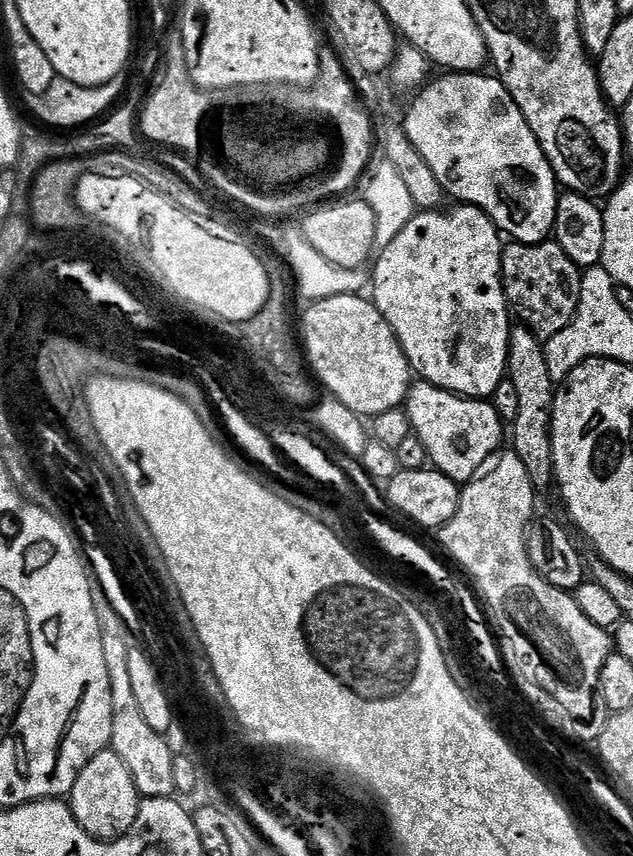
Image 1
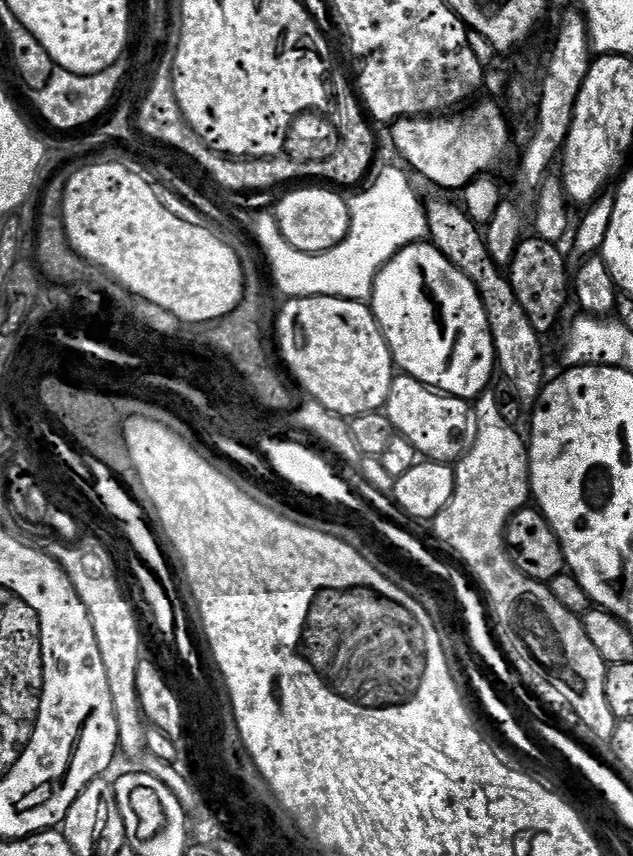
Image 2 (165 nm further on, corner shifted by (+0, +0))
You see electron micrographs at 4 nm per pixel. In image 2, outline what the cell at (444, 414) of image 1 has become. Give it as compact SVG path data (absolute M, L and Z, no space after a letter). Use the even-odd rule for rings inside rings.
M400 374L397 375L396 379L392 381L392 385L390 386L390 394L388 395L386 411L388 413L388 417L390 418L390 422L396 428L397 437L399 437L401 441L404 439L406 443L413 444L413 446L421 452L421 457L430 460L437 460L437 462L440 464L452 464L453 462L459 460L460 457L464 456L470 449L472 449L472 443L476 440L476 414L473 405L469 403L469 401L459 400L459 398L456 396L445 396L431 388L428 388L422 382L415 380L413 376Z

